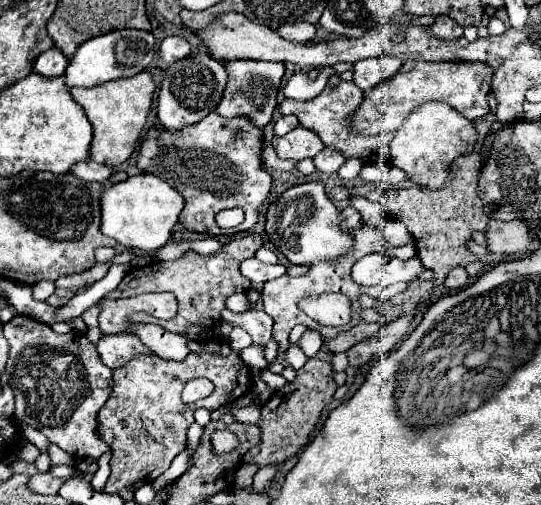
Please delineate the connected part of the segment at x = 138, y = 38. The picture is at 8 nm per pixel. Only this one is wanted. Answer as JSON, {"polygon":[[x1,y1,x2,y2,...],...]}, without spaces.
{"polygon":[[113,30,83,42,69,58,65,68,65,84,73,86,99,86,109,80,127,78,143,72,155,54,155,38,145,30]]}

